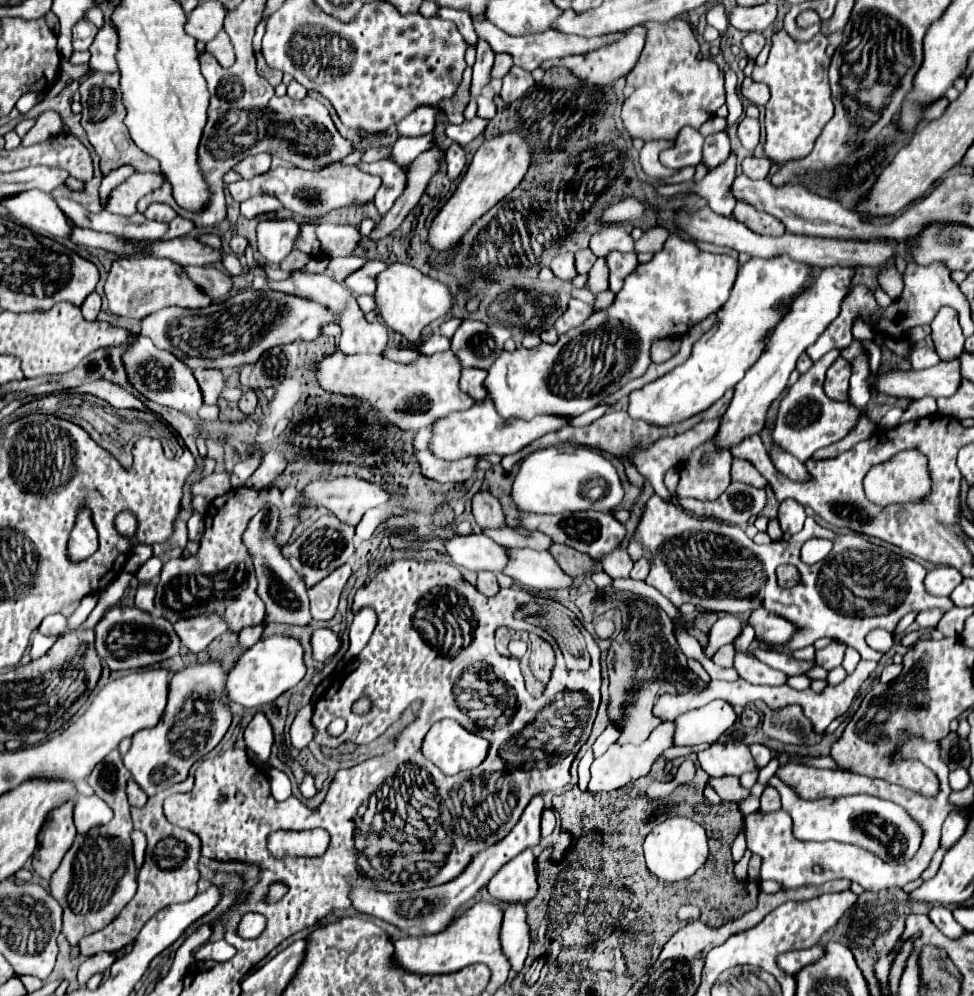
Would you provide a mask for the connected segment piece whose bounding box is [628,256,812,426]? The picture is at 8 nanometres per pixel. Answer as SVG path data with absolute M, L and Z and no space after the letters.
M788 256L770 260L752 258L740 266L732 294L718 310L716 324L694 344L686 362L630 394L630 418L650 422L650 426L670 426L712 406L728 388L734 388L744 378L746 370L764 352L764 334L782 320L782 314L774 310L774 304L790 304L792 296L808 284L810 276L810 266L792 262Z

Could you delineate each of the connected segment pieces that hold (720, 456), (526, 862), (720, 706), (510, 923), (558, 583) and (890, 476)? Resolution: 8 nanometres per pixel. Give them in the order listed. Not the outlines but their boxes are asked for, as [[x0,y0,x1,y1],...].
[[676,440,732,500],[488,850,538,904],[674,700,736,746],[500,904,530,972],[504,548,572,590],[864,450,932,506]]

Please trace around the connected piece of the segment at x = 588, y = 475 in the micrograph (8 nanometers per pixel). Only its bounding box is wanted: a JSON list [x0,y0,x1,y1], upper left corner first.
[512,446,624,514]

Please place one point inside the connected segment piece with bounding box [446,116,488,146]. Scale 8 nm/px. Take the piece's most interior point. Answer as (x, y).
(462, 134)

